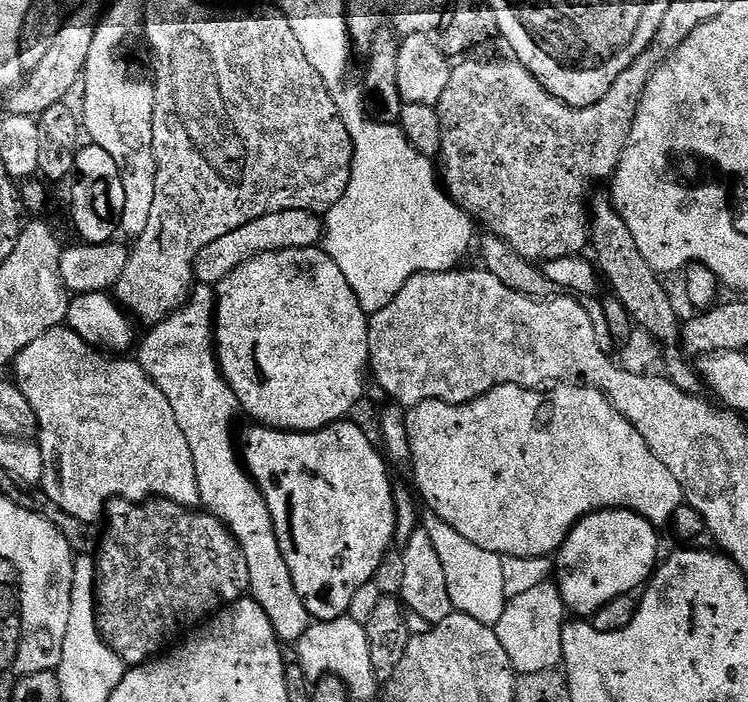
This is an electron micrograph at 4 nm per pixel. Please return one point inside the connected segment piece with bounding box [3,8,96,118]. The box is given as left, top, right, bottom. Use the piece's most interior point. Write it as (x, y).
(50, 81)

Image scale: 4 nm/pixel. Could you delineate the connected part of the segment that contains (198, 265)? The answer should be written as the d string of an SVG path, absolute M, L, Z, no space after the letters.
M282 210L274 214L266 214L262 218L254 218L254 222L246 222L246 226L238 226L238 230L230 230L230 234L222 234L215 242L210 242L206 250L198 254L194 265L194 276L201 284L218 286L242 262L267 252L290 250L291 248L314 248L321 243L324 226L321 217L315 212L306 210Z

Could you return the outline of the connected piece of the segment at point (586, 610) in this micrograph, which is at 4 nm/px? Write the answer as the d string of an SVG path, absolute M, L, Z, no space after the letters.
M603 508L601 512L592 512L589 516L583 516L583 518L576 523L575 527L572 528L572 533L568 535L566 542L560 547L558 553L558 559L560 559L560 564L558 560L558 585L560 587L561 596L564 599L565 609L567 609L569 613L577 612L577 614L580 615L577 617L591 618L599 608L606 606L606 602L610 602L619 596L627 596L635 593L635 588L637 588L637 590L643 589L645 585L647 585L652 573L656 571L658 561L661 559L660 536L656 532L659 532L657 525L651 524L646 517L640 516L636 512L631 512L628 508Z

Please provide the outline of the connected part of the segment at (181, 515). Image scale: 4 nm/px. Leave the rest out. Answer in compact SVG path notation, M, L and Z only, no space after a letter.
M155 498L143 502L113 500L106 509L107 524L108 533L106 531L103 533L102 543L98 549L98 559L96 560L98 619L100 621L101 635L111 645L112 649L119 654L125 665L146 664L149 660L159 657L165 650L171 649L189 630L195 629L201 622L207 621L221 610L227 609L228 605L233 604L235 600L245 599L246 593L249 591L250 570L244 552L240 548L240 543L232 536L232 531L219 518L213 516L211 512L197 510L196 508L184 508L181 504Z

